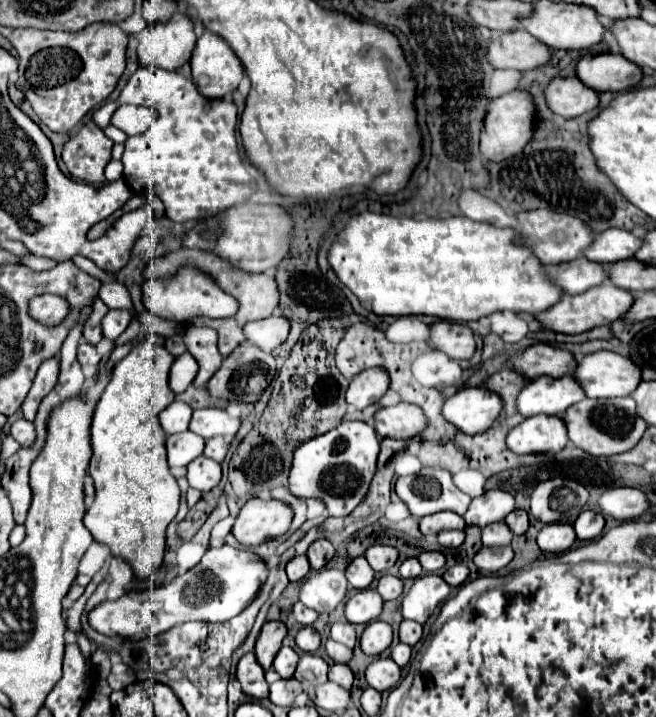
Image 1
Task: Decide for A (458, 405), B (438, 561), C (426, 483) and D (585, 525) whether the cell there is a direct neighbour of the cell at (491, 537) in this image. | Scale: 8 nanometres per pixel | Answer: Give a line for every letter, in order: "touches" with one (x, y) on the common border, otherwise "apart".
A: apart
B: apart
C: apart
D: apart

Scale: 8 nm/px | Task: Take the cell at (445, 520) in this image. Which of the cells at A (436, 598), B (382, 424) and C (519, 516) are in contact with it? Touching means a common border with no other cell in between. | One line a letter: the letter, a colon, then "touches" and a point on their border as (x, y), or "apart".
A: apart
B: apart
C: apart

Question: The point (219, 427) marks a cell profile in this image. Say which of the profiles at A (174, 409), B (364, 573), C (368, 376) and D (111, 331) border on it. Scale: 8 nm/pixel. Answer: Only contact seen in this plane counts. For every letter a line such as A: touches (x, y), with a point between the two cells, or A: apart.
A: touches (190, 419)
B: apart
C: apart
D: apart

